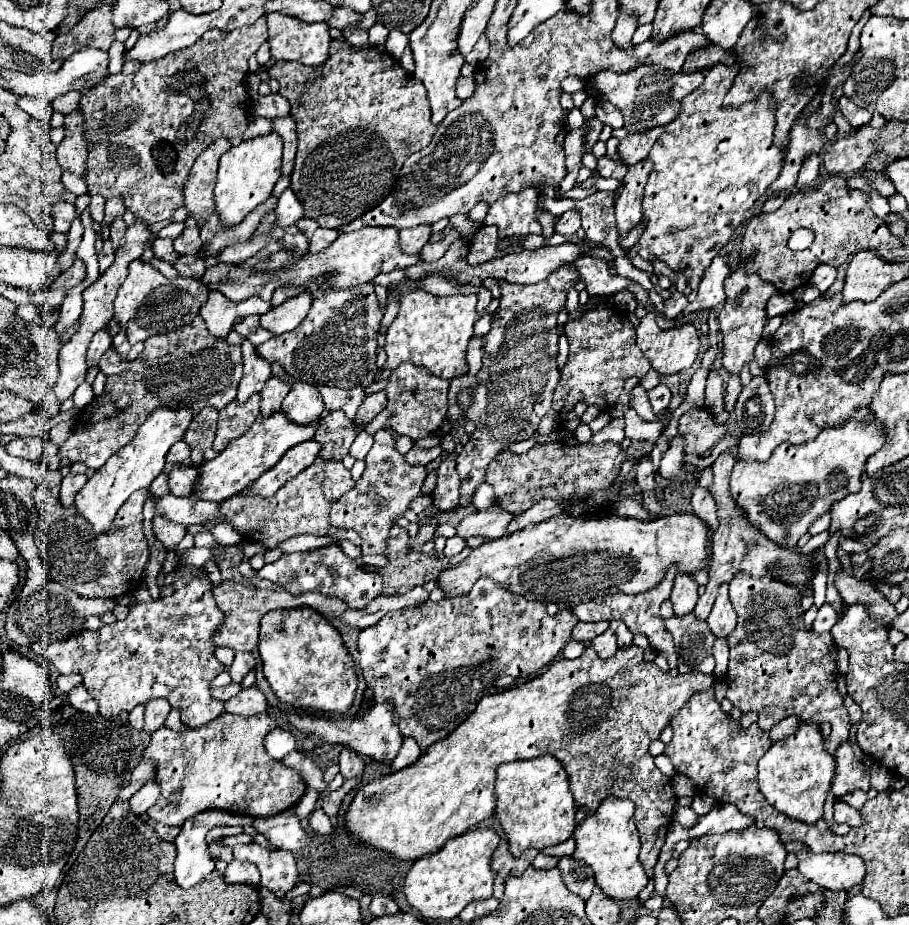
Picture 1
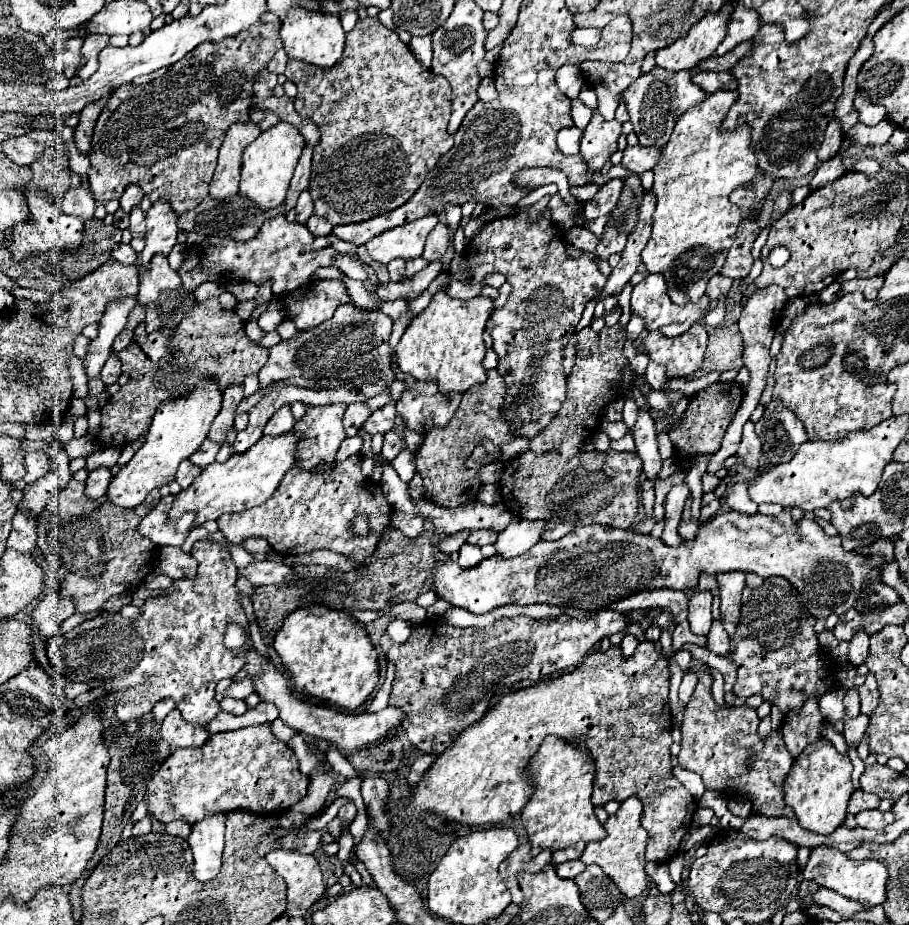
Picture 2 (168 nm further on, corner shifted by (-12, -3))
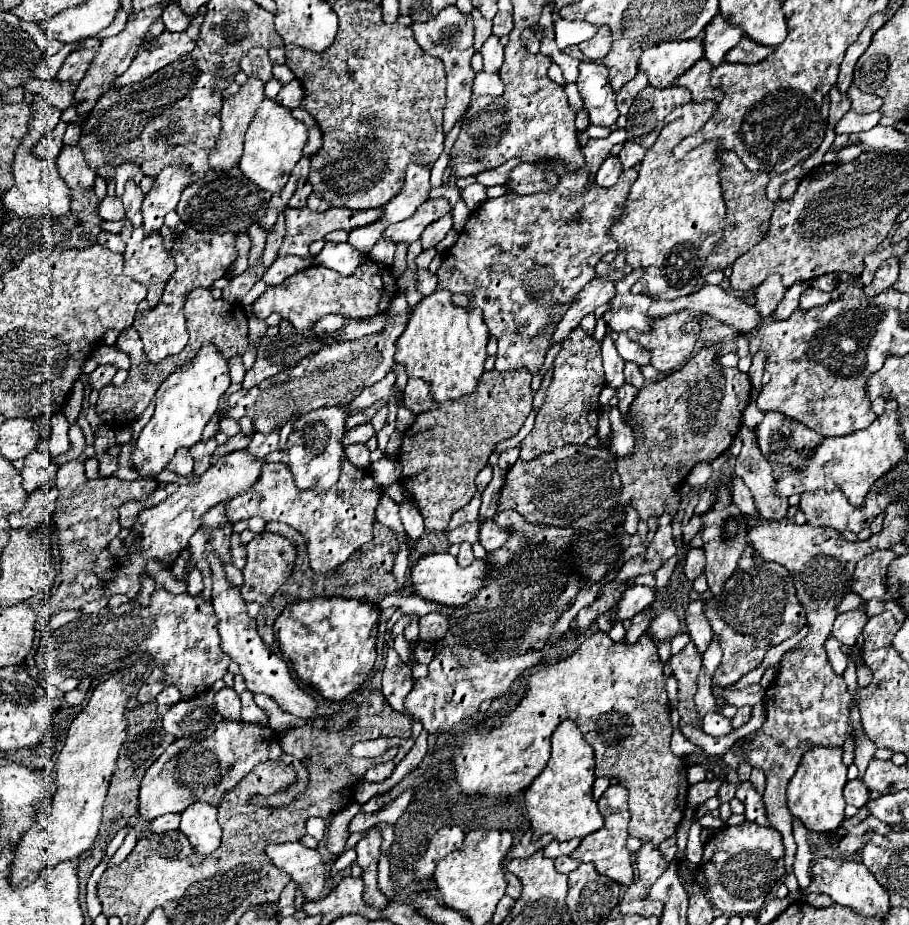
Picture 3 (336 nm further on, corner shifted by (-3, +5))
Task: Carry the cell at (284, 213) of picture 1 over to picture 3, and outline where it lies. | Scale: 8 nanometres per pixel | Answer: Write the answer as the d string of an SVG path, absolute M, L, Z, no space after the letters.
M309 182L299 184L297 190L295 190L295 194L293 194L293 198L289 200L289 206L291 208L305 208L305 202L307 202L309 194L311 194L311 184Z

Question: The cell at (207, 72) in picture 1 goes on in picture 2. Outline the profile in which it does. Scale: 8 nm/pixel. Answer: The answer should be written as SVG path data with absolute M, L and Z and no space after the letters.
M266 12L254 26L242 30L238 36L224 38L222 42L204 42L186 54L180 62L176 62L162 78L156 78L148 84L134 86L124 84L112 92L108 104L104 106L92 136L90 148L90 190L96 198L95 218L102 220L107 211L106 202L112 198L120 198L128 184L138 182L138 186L148 194L152 202L166 198L176 214L184 214L186 210L198 206L208 196L208 184L212 180L218 150L224 142L226 130L230 124L240 120L250 120L250 98L252 84L256 74L266 68L270 58L282 48L280 30L282 22L272 12Z

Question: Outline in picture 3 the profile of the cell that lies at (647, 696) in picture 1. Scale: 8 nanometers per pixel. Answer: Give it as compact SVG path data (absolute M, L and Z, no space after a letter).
M595 632L593 636L589 636L569 658L565 660L559 660L557 664L551 664L551 666L545 666L543 670L535 672L529 676L529 684L527 684L527 690L523 694L523 698L519 700L519 704L507 714L503 716L493 728L481 732L481 730L467 730L459 736L453 738L451 746L453 746L453 756L451 756L451 770L453 770L453 778L457 782L457 786L461 788L463 794L471 796L471 794L481 794L481 796L513 796L521 790L525 790L539 774L541 770L545 768L545 762L549 760L549 754L551 754L551 732L561 724L561 720L573 720L579 724L579 728L583 730L583 736L591 742L594 746L597 746L597 740L599 740L599 749L595 749L595 778L617 778L621 786L625 786L629 790L629 812L631 812L631 822L629 822L629 836L635 836L639 838L641 842L649 842L653 846L659 846L663 840L671 838L677 830L677 824L683 820L683 814L685 814L685 796L687 796L687 774L685 774L685 764L683 764L683 758L679 756L673 756L671 750L669 750L669 742L671 742L671 734L673 734L673 728L671 728L671 720L669 720L669 714L671 714L671 708L669 708L669 698L667 698L667 692L665 692L665 676L663 676L663 662L659 660L659 654L657 654L657 648L655 644L651 642L651 638L647 634L641 634L639 640L631 646L631 644L619 644L619 642L613 642L607 634L603 632Z

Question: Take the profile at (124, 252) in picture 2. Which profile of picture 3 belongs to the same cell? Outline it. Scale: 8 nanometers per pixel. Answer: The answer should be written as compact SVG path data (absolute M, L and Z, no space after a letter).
M101 232L101 234L97 236L97 242L99 242L99 244L103 244L105 248L113 250L113 252L123 252L123 250L125 250L125 242L121 240L121 236L119 236L119 234Z

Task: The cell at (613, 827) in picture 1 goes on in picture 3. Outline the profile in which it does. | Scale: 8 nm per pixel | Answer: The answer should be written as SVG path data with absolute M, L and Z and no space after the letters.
M609 786L597 804L599 804L599 812L605 818L605 824L601 830L585 836L581 840L581 844L571 852L571 858L581 860L581 862L593 862L595 870L599 874L609 876L611 880L619 882L621 886L631 886L633 884L633 866L631 866L631 854L625 846L625 842L629 838L629 834L627 834L627 824L629 824L627 790L623 786Z

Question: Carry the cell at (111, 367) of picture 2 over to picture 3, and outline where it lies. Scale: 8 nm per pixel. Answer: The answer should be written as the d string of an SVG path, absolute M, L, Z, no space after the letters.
M101 364L93 374L89 374L89 384L95 390L101 390L103 386L107 386L111 382L111 378L115 376L115 372L117 372L117 366L113 366L113 364Z

